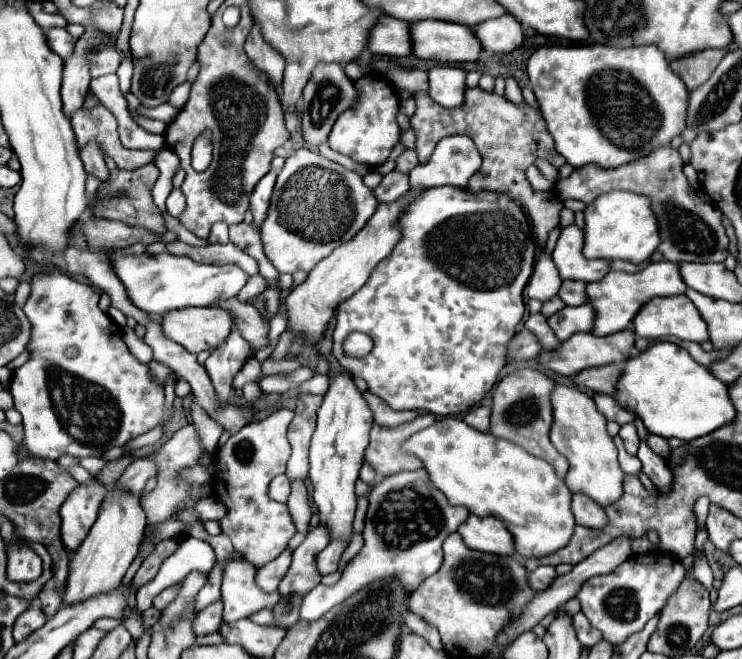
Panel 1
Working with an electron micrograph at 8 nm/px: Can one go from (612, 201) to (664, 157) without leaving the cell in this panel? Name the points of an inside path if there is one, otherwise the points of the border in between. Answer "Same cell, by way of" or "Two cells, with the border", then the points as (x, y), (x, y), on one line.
Two cells, with the border (587, 205), (594, 202), (597, 196), (607, 192), (614, 192), (616, 189), (644, 194), (651, 199), (652, 209), (656, 214), (660, 233)

